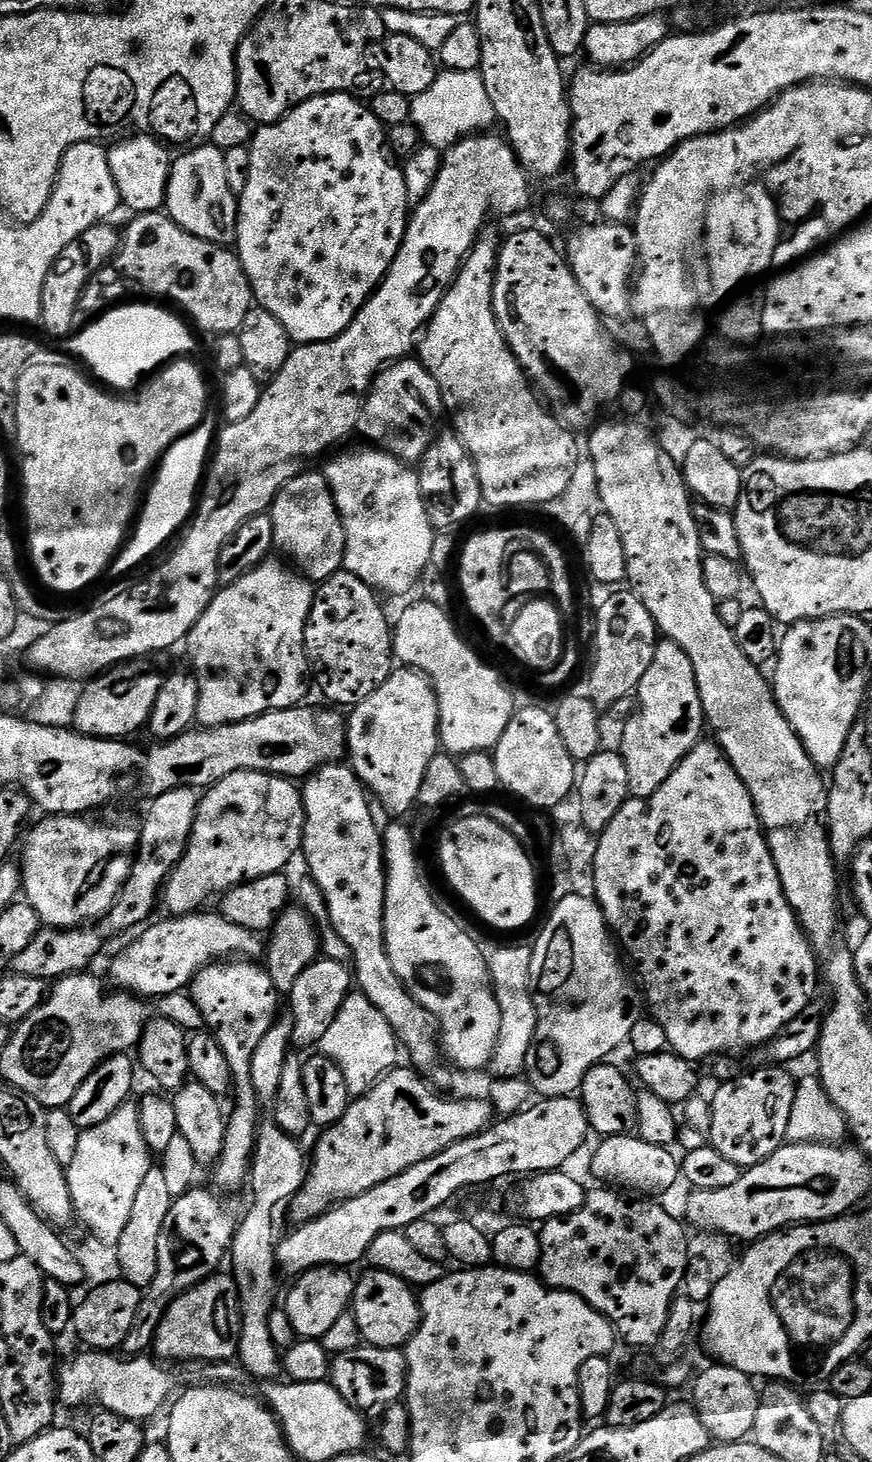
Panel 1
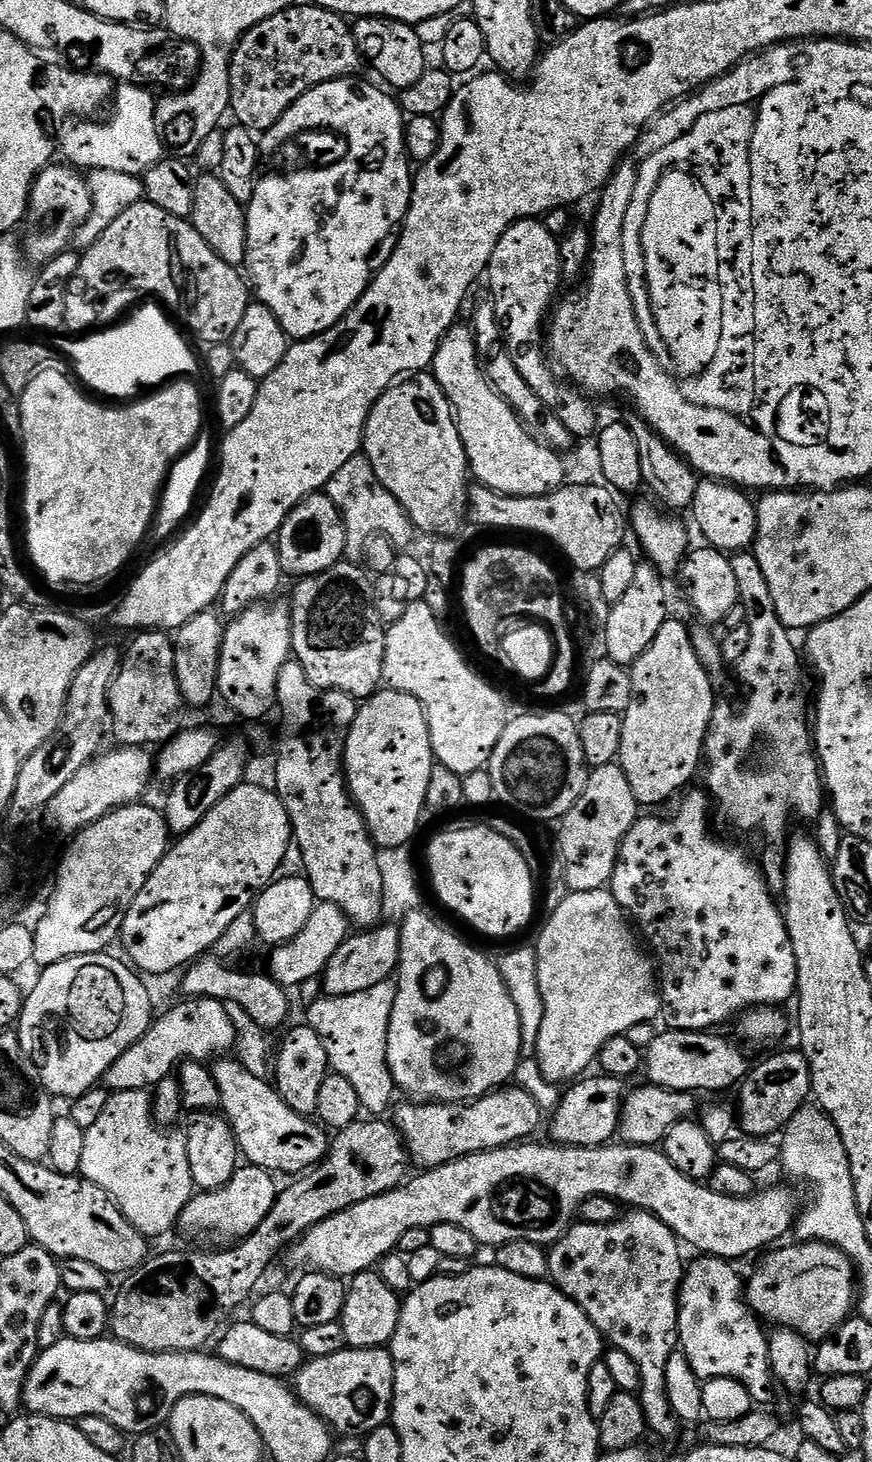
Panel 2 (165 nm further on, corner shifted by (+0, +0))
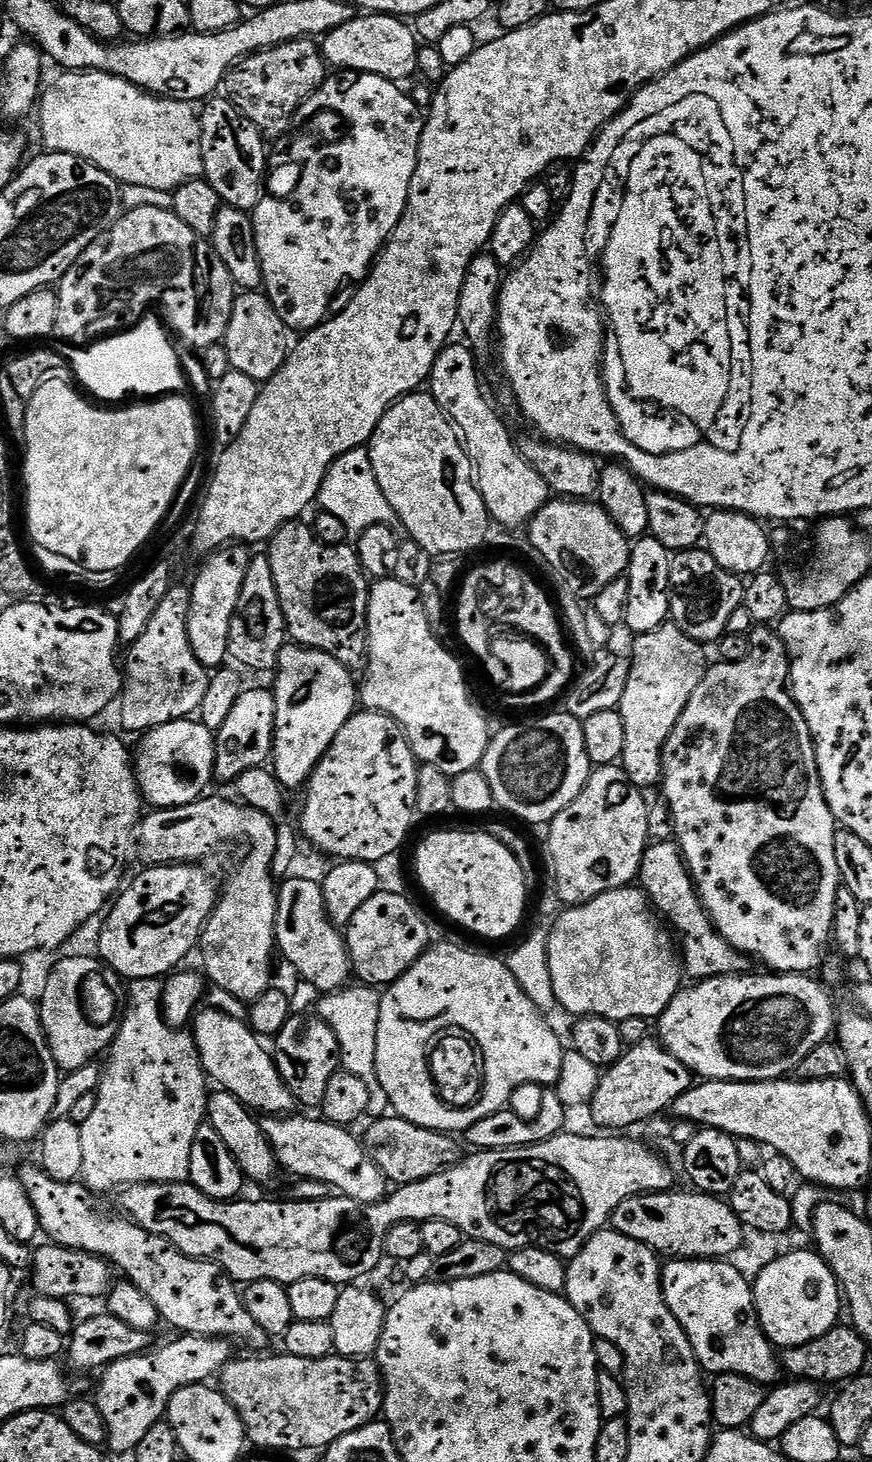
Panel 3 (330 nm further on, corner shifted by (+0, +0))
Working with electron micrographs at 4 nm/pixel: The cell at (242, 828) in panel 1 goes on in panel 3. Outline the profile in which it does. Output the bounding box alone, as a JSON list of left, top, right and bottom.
[99,864,218,982]

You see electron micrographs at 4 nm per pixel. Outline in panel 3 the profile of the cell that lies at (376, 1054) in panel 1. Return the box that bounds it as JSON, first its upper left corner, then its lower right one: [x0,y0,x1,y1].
[316,986,391,1118]

